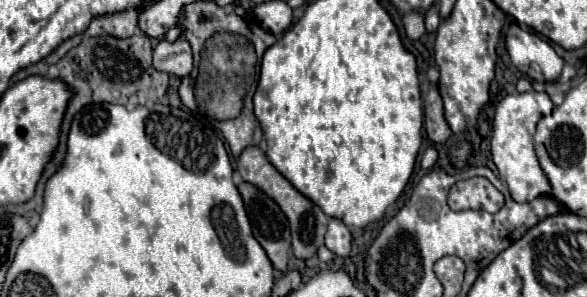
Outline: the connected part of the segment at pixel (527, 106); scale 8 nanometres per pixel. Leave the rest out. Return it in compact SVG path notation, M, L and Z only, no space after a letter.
M534 90L506 95L496 107L490 136L492 161L498 167L500 179L506 181L512 199L516 199L518 203L526 203L540 195L552 193L548 177L544 175L538 157L534 153L534 131L540 117L550 115L553 108L554 104L547 93Z

